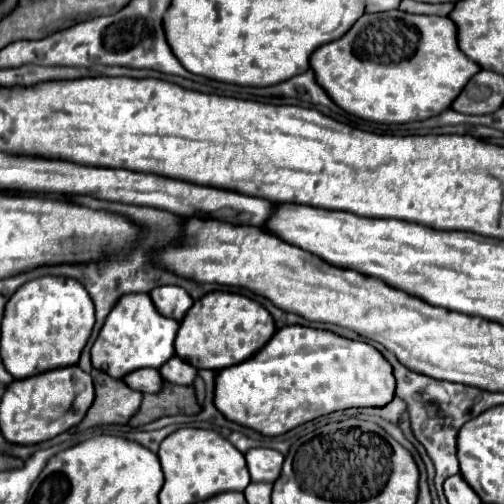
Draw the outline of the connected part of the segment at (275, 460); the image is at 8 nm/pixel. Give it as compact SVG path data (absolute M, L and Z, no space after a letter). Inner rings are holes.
M258 447L258 449L250 449L246 453L246 463L248 463L248 471L252 475L252 481L274 483L280 477L284 455L276 449ZM260 477L276 477L276 479L260 479Z

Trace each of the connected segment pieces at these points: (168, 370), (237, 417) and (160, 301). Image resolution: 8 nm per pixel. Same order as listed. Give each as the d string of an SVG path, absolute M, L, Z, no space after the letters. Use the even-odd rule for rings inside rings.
M172 357L168 359L162 367L160 367L160 373L164 377L164 381L170 381L170 383L176 383L176 385L192 385L194 383L194 377L196 377L196 369L182 361L180 357Z
M290 325L276 331L276 335L266 343L266 347L260 349L252 359L246 359L236 367L226 367L216 375L214 403L218 411L230 421L250 427L260 435L276 437L288 433L290 429L306 421L334 411L350 407L384 407L394 399L394 387L396 379L392 373L392 365L372 345L340 337L332 331Z
M164 285L164 287L156 287L150 291L150 297L156 305L156 309L166 315L172 317L176 321L182 321L186 311L192 307L194 301L190 301L190 295L176 285Z

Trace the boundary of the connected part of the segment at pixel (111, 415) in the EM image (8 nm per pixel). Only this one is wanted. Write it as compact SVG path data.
M92 369L92 379L96 387L96 399L84 419L84 429L96 425L126 425L130 417L138 411L142 403L142 393L132 391L124 381L112 379L104 371Z

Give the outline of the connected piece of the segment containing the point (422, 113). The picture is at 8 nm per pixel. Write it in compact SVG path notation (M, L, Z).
M398 9L362 15L358 23L346 31L346 35L318 47L312 53L310 69L314 71L320 87L324 87L330 99L346 113L386 125L424 121L432 115L440 115L440 111L450 109L452 101L460 95L468 79L480 71L480 67L476 67L476 63L464 57L464 53L458 49L456 25L448 17L412 15Z

